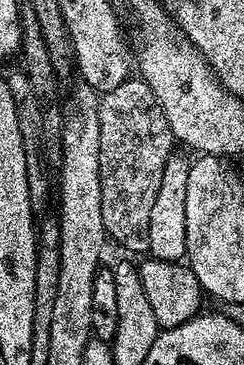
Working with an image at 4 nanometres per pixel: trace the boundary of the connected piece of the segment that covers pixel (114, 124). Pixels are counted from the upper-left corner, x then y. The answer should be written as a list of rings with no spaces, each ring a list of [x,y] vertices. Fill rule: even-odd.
[[[138,76],[127,78],[124,84],[120,84],[120,88],[112,88],[112,92],[101,95],[98,99],[98,111],[100,112],[100,212],[104,212],[104,228],[113,245],[115,242],[116,245],[123,246],[124,249],[131,250],[134,254],[145,255],[148,251],[148,223],[158,189],[160,189],[160,180],[164,176],[164,164],[168,164],[168,156],[175,153],[176,150],[174,133],[172,128],[168,128],[168,120],[156,100],[156,96],[152,96],[152,88],[148,88],[148,84]]]

